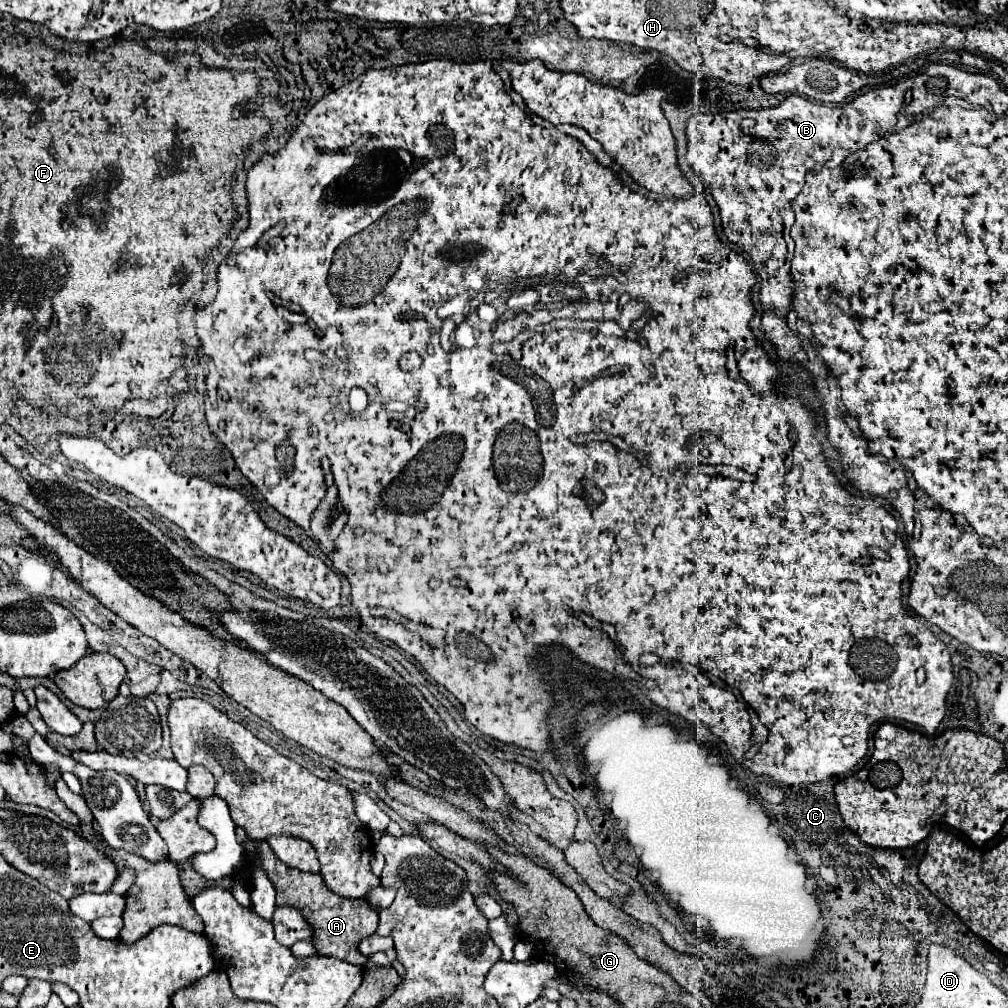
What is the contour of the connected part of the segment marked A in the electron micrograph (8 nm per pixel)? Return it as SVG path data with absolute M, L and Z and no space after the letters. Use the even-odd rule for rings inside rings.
M258 841L258 849L260 849L260 863L276 887L276 905L294 905L304 913L306 921L314 927L316 937L312 943L316 945L318 953L364 967L364 961L368 961L368 957L364 957L358 951L358 943L364 937L374 935L378 929L378 913L368 905L368 901L340 897L324 885L324 879L320 875L304 873L300 869L298 871L288 869L280 859L276 859L266 841Z

